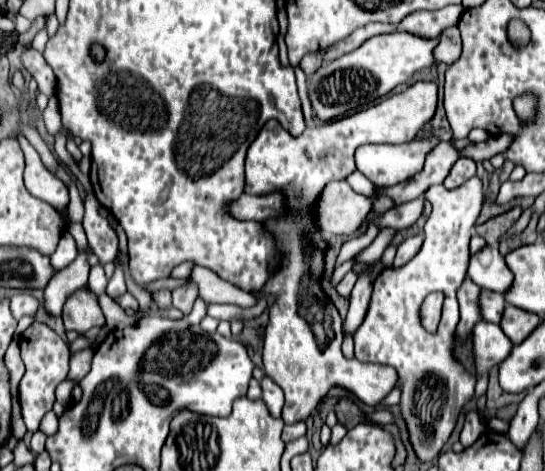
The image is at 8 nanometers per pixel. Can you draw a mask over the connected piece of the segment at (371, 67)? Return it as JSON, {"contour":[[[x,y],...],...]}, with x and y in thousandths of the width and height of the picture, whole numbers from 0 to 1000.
{"contour":[[[725,66],[725,70],[710,70],[710,74],[688,74],[681,83],[673,83],[659,104],[615,125],[604,138],[593,138],[571,168],[567,168],[567,206],[574,219],[574,236],[589,257],[611,257],[640,236],[659,236],[659,227],[673,231],[692,223],[703,206],[710,206],[728,180],[739,180],[743,172],[750,172],[758,163],[758,155],[794,142],[798,138],[798,121],[794,108],[802,100],[806,83],[780,83],[747,66]]]}

